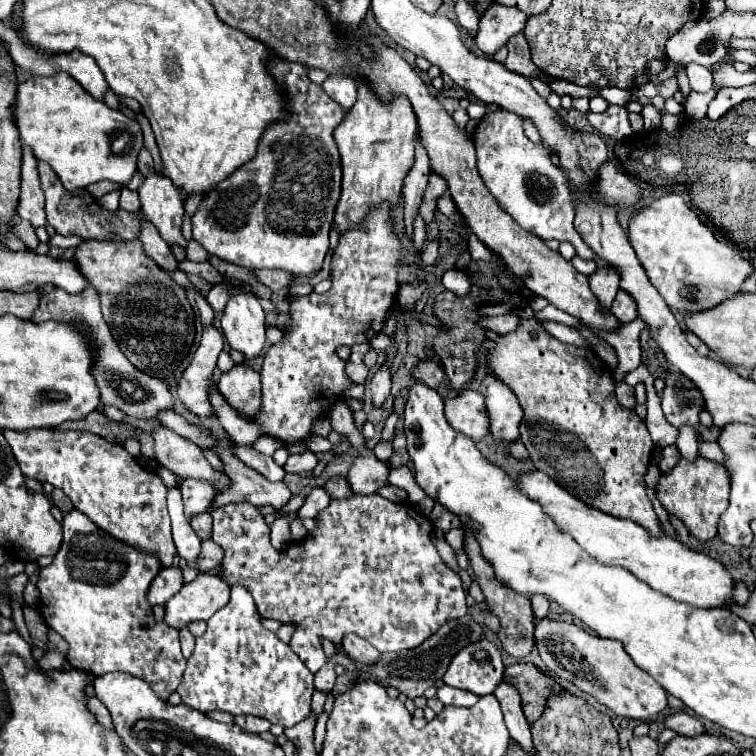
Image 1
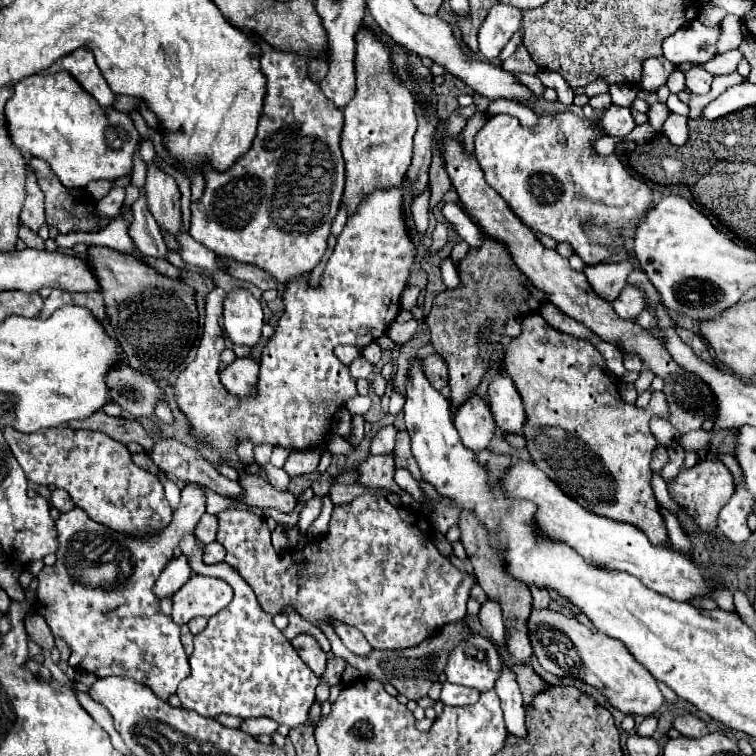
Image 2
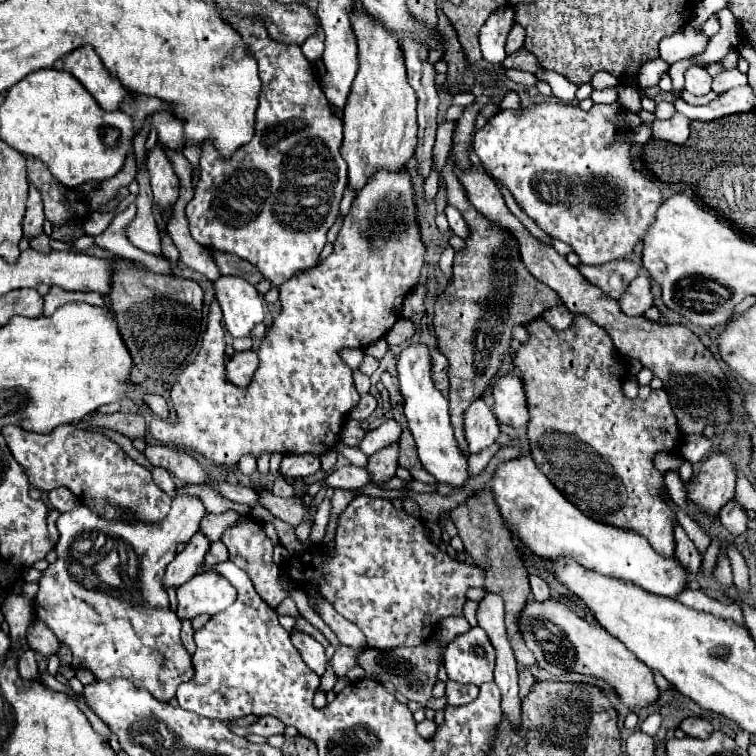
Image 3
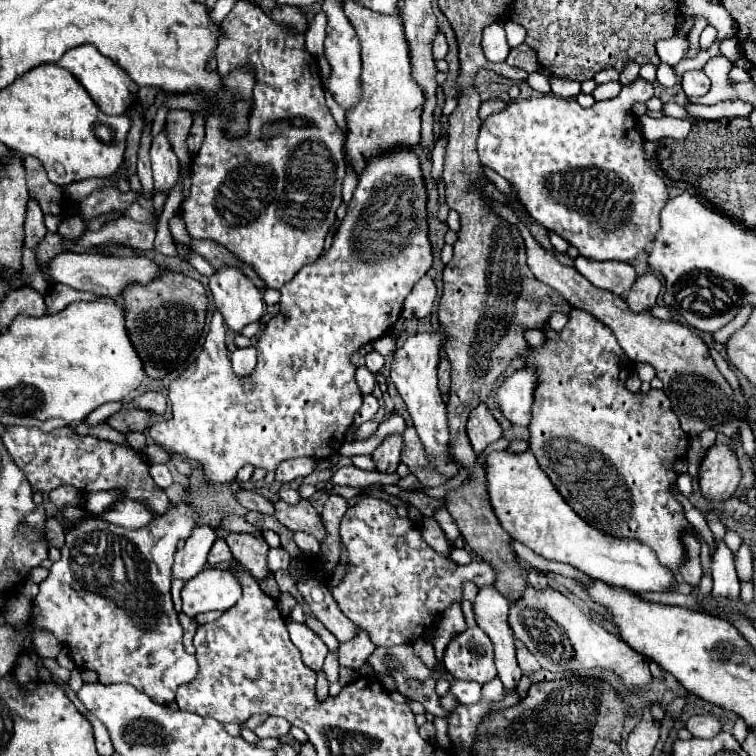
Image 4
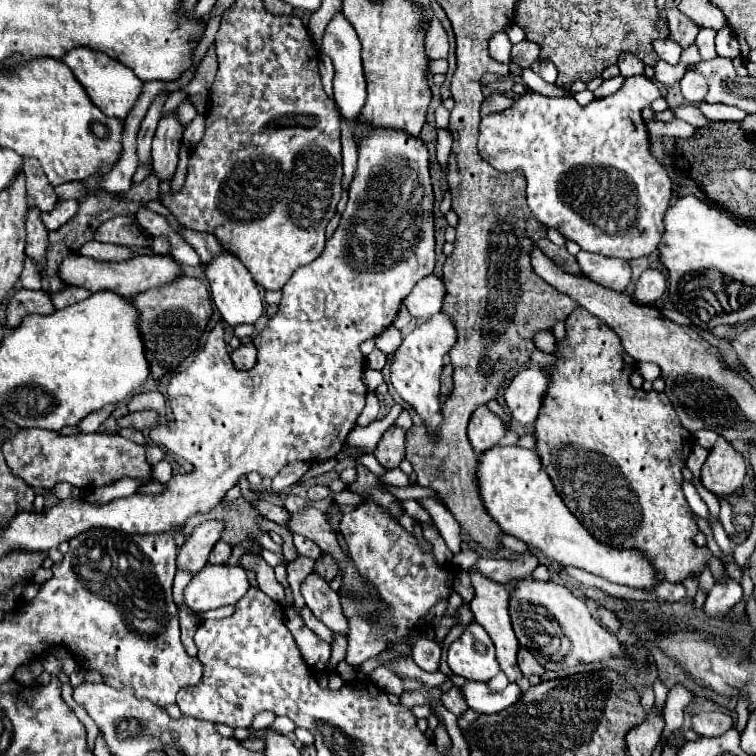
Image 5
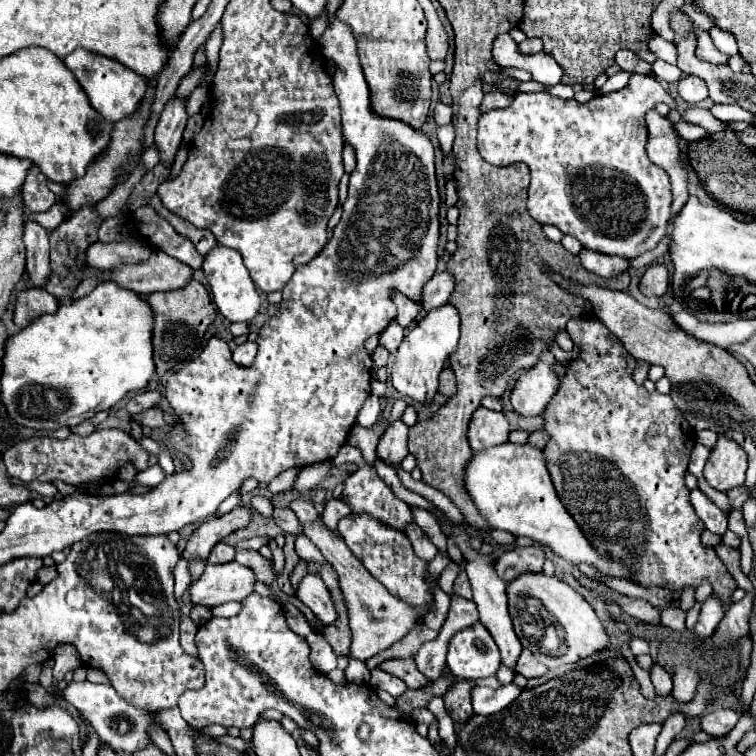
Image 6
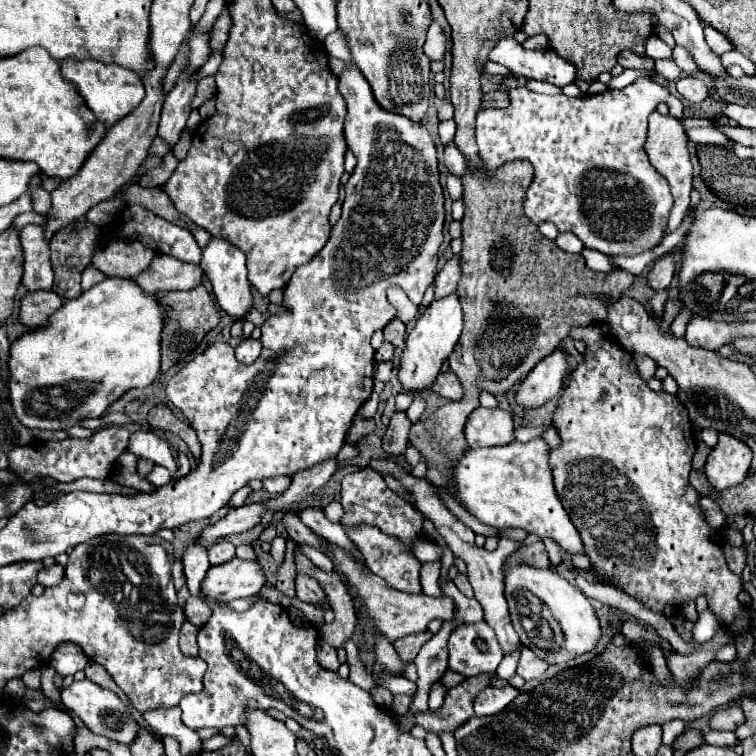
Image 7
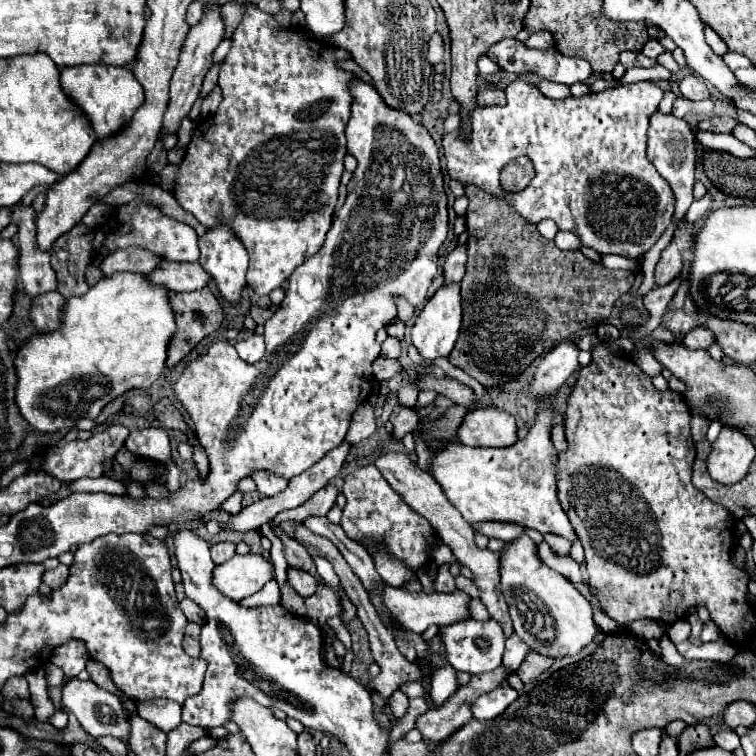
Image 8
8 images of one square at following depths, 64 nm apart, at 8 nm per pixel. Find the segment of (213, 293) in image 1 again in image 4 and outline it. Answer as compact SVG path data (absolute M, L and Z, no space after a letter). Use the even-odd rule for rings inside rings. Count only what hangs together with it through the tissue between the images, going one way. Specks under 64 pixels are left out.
M396 148L394 154L380 152L380 156L372 156L358 176L358 186L348 202L346 216L334 234L330 250L314 264L300 268L300 272L280 288L280 312L266 324L256 342L258 364L252 374L240 378L232 372L224 344L224 318L220 312L214 312L200 356L174 378L168 388L174 418L156 422L150 428L150 438L186 460L200 462L204 482L212 490L234 482L238 470L246 464L276 472L276 468L290 458L308 456L324 460L338 454L362 406L352 354L358 352L360 346L390 332L400 318L402 304L412 286L432 268L434 256L428 238L426 204L428 192L414 148Z

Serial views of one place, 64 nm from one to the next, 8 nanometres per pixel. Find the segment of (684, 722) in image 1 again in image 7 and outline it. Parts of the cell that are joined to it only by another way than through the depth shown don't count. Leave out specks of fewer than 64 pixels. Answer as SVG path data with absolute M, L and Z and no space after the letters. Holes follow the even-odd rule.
M736 702L736 704L728 706L728 708L718 710L718 712L712 716L710 726L712 726L714 730L734 730L734 728L740 726L744 720L746 720L744 710L742 710L740 702Z

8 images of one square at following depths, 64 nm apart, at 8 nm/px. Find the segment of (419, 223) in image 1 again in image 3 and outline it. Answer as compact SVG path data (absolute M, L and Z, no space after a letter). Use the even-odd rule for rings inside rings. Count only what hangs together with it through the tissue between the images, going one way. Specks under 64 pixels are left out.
M432 168L432 172L430 172L430 176L428 176L424 185L424 197L426 199L432 199L436 196L439 180L440 174L438 174L438 170L434 170L434 168Z

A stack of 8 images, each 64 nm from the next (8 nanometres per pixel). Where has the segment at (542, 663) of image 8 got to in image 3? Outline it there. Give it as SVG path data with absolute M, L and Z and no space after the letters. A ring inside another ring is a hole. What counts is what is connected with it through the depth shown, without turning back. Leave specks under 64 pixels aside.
M482 488L474 494L470 494L462 504L458 504L452 512L450 512L456 528L458 528L458 534L464 542L464 548L466 552L474 558L474 562L486 570L486 590L488 592L494 592L494 594L500 594L504 598L504 604L506 604L506 628L508 628L508 636L510 636L510 642L512 642L512 650L514 650L514 656L518 660L518 664L522 668L530 668L536 664L536 658L532 656L532 652L526 648L520 632L518 632L518 626L516 626L516 618L530 594L530 586L528 586L528 570L524 568L522 564L522 558L516 550L516 544L514 544L514 538L512 538L512 532L504 526L502 518L500 518L500 512L498 512L498 506L492 498L492 492L490 488Z

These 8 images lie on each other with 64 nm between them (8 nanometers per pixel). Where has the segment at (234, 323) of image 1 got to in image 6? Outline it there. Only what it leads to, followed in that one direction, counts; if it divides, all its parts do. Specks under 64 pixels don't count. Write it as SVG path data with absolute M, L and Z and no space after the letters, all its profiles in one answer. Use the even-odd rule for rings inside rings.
M216 244L216 248L212 248L212 252L208 252L208 256L204 258L202 270L204 270L206 280L210 284L214 304L226 320L230 320L230 322L248 322L258 314L260 296L258 296L258 290L256 290L248 270L246 270L244 262L242 262L240 252Z

